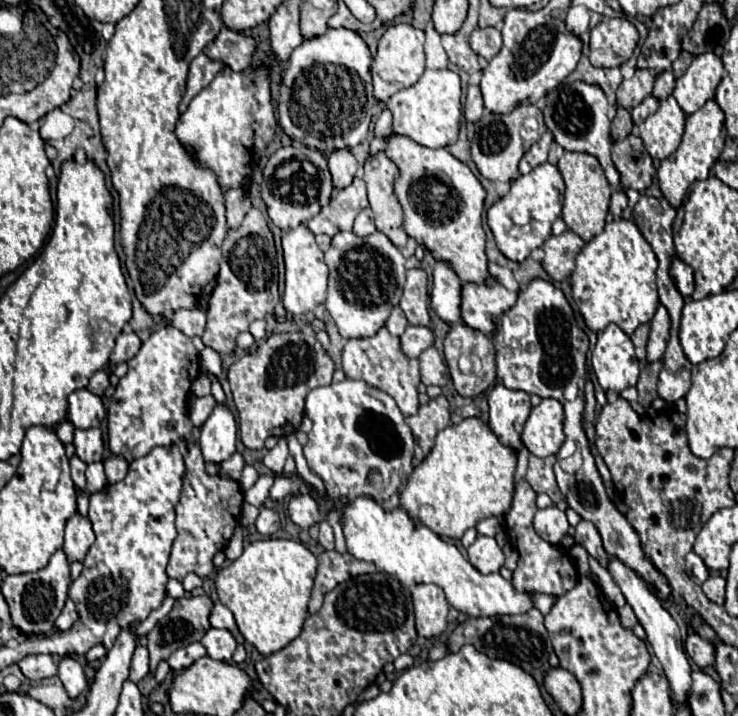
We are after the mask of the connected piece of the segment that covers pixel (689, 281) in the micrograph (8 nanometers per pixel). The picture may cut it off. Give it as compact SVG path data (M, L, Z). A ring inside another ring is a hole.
M674 259L672 261L672 267L670 267L670 277L674 279L680 295L684 299L690 299L692 293L694 293L694 277L692 277L692 269L680 261L680 259Z

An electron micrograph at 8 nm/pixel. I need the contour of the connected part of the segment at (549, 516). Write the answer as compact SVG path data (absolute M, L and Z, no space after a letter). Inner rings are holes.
M556 505L546 507L546 509L538 509L534 515L536 533L552 545L560 543L560 539L568 533L568 527L570 525L568 525L566 513L562 513Z

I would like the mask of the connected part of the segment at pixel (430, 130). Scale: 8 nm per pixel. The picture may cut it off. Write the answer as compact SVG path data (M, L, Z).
M426 69L412 85L386 101L394 117L394 133L406 135L424 147L448 147L456 141L460 129L460 77L450 69Z

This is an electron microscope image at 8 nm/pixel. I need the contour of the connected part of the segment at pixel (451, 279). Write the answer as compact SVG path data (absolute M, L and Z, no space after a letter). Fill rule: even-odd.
M438 261L436 267L434 267L432 295L430 295L432 309L436 311L436 315L444 323L456 325L456 323L462 321L460 303L462 303L462 281L450 269L450 265Z

